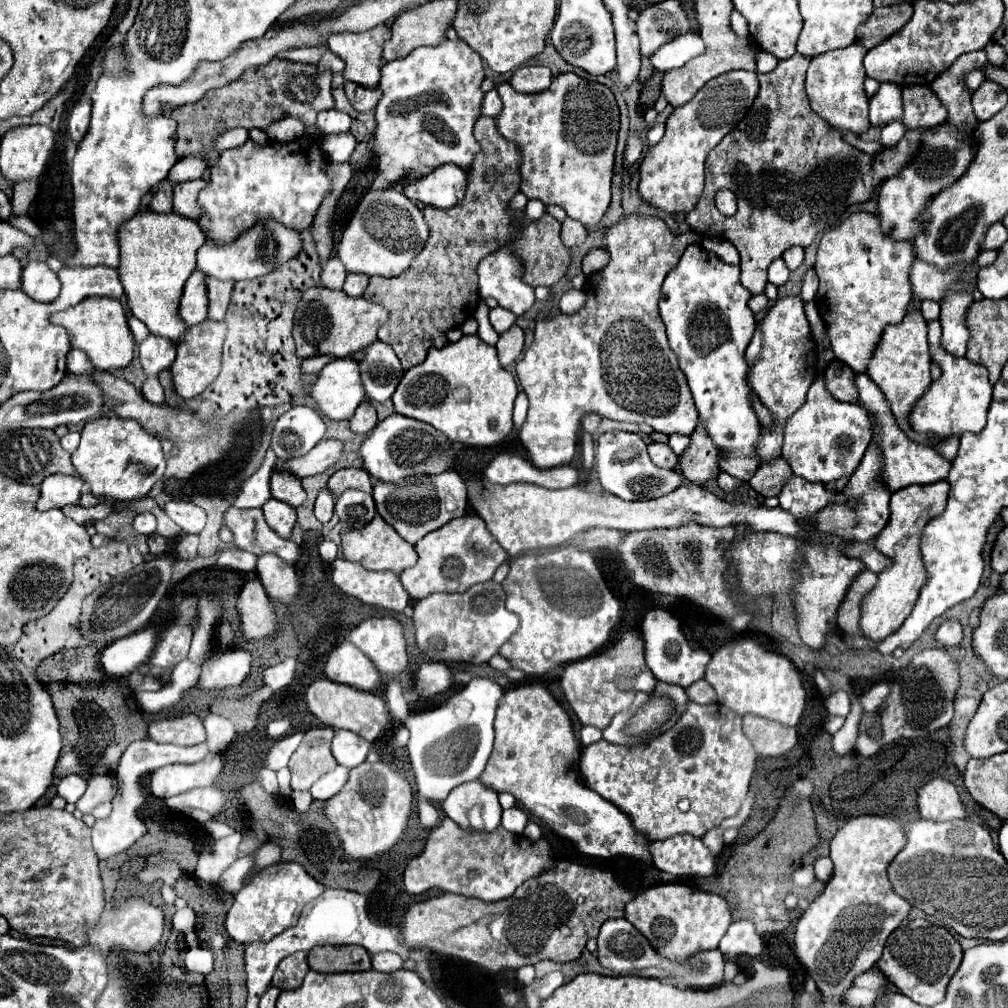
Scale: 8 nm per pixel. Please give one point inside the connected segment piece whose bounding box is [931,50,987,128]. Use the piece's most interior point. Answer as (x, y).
(949, 86)

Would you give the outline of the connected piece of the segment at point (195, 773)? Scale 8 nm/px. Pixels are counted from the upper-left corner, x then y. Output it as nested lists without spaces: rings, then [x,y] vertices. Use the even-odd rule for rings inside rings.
[[[207,754],[199,764],[173,764],[147,772],[151,776],[151,792],[157,798],[171,798],[175,794],[211,786],[221,772],[221,754]]]

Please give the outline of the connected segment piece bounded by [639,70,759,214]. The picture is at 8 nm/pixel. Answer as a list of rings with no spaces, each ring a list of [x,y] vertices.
[[[733,70],[709,80],[691,102],[675,108],[667,120],[665,136],[659,144],[647,150],[639,166],[639,194],[643,196],[643,200],[669,214],[689,212],[691,208],[695,208],[699,194],[703,192],[703,166],[707,154],[721,142],[725,134],[729,134],[741,122],[745,110],[751,108],[757,92],[757,72]]]

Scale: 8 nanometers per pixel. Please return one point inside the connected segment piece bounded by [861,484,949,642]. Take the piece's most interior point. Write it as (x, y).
(884, 609)

